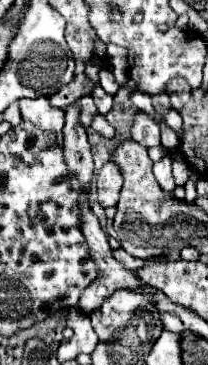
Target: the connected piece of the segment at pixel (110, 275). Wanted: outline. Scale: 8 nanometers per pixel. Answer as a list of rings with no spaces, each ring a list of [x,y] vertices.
[[[83,190],[83,194],[79,194],[79,202],[83,202],[83,206],[79,206],[79,228],[83,230],[83,236],[87,236],[87,246],[91,250],[91,260],[95,262],[97,270],[99,270],[99,278],[95,278],[95,282],[91,282],[91,286],[87,286],[87,290],[83,290],[81,294],[81,300],[77,304],[79,310],[85,310],[85,314],[91,314],[91,310],[99,308],[103,304],[105,298],[109,298],[115,290],[119,288],[129,288],[129,290],[139,290],[139,288],[145,288],[143,292],[153,292],[153,290],[147,290],[147,286],[143,282],[139,282],[131,272],[127,272],[113,256],[111,256],[111,246],[107,244],[107,236],[99,224],[99,218],[93,214],[91,206],[89,206],[89,200],[87,200],[87,192]]]

